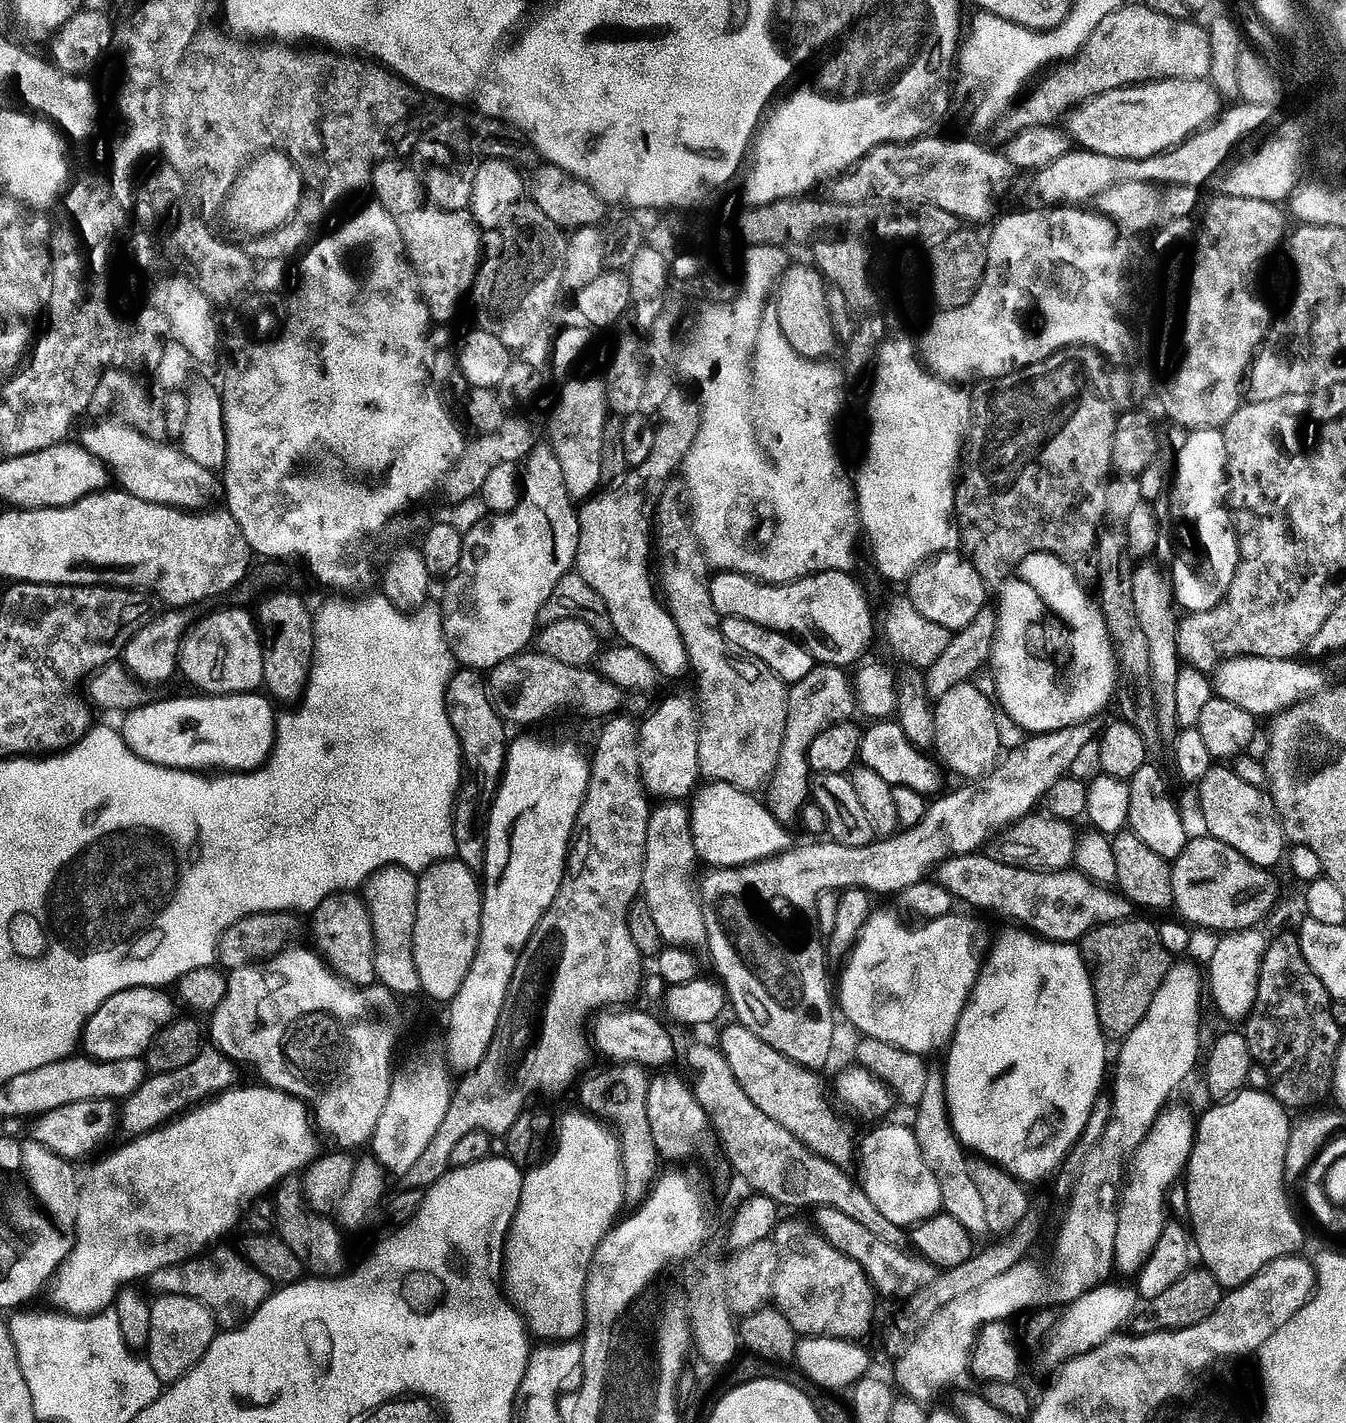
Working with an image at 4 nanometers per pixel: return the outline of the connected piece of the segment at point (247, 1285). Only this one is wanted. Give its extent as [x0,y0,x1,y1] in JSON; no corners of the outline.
[148,1246,274,1330]

